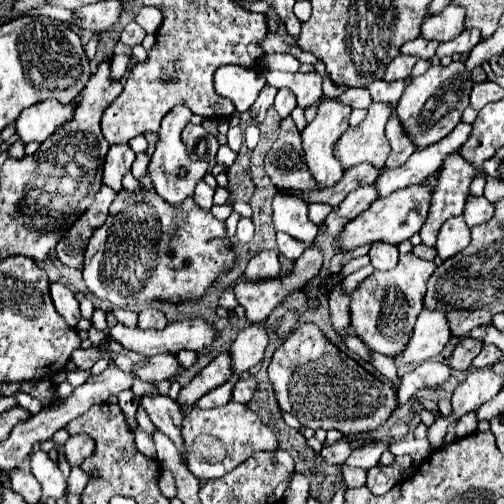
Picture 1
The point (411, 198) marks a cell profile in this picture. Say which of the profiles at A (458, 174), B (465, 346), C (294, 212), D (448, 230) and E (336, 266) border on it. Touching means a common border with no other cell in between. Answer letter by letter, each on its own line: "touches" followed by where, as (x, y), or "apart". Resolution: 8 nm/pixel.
A: touches (427, 212)
B: apart
C: apart
D: apart
E: touches (353, 248)

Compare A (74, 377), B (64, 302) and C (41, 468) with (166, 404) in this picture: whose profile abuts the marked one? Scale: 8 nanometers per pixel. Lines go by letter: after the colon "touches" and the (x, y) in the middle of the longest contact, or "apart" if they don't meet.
A: apart
B: apart
C: apart

